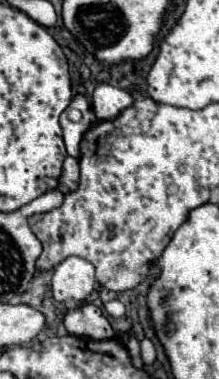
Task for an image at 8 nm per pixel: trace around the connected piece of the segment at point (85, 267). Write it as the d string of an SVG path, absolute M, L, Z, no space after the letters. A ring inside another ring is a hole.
M67 257L53 271L55 301L85 301L95 289L95 267L81 257Z

